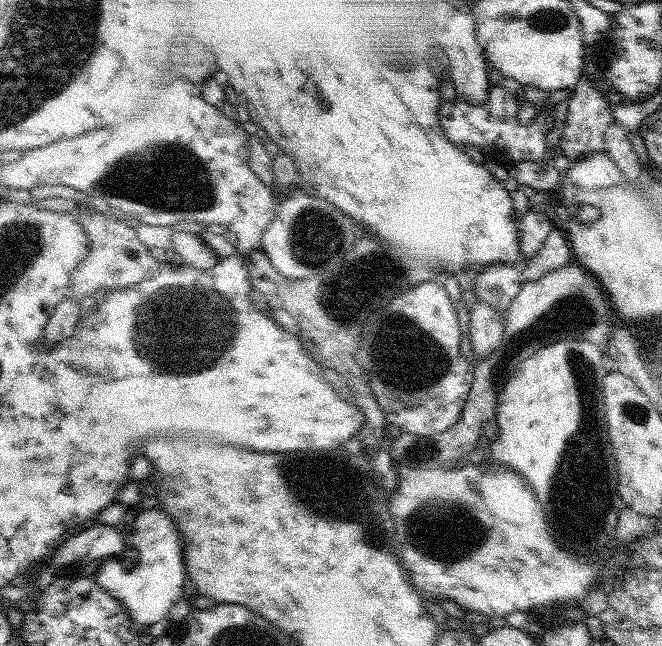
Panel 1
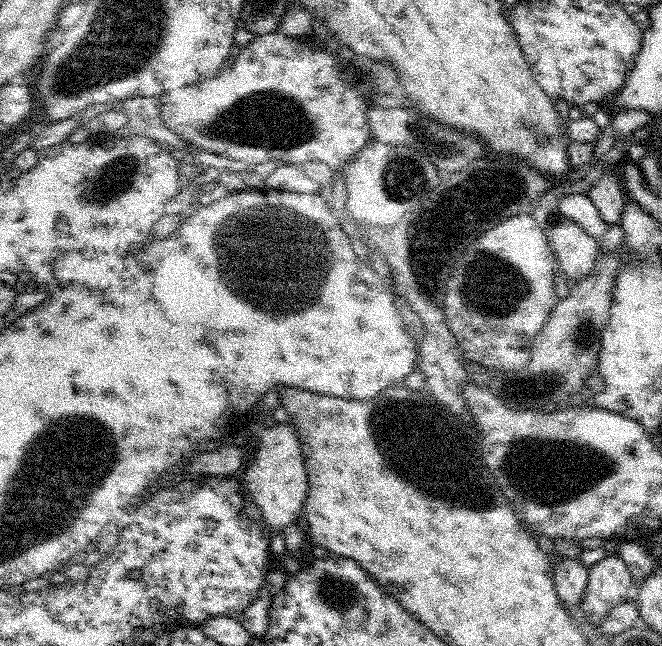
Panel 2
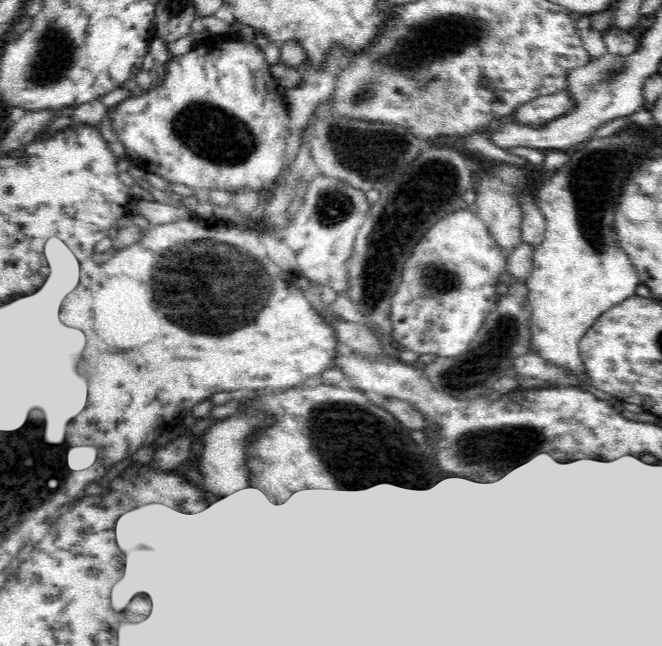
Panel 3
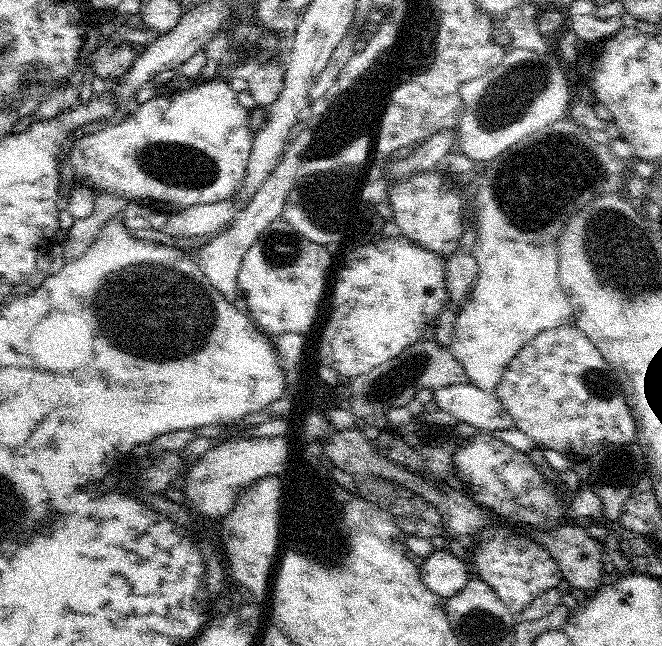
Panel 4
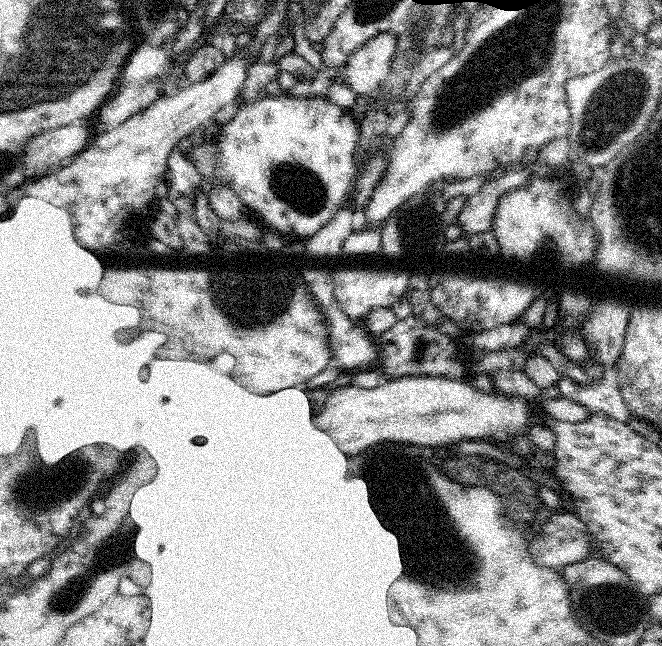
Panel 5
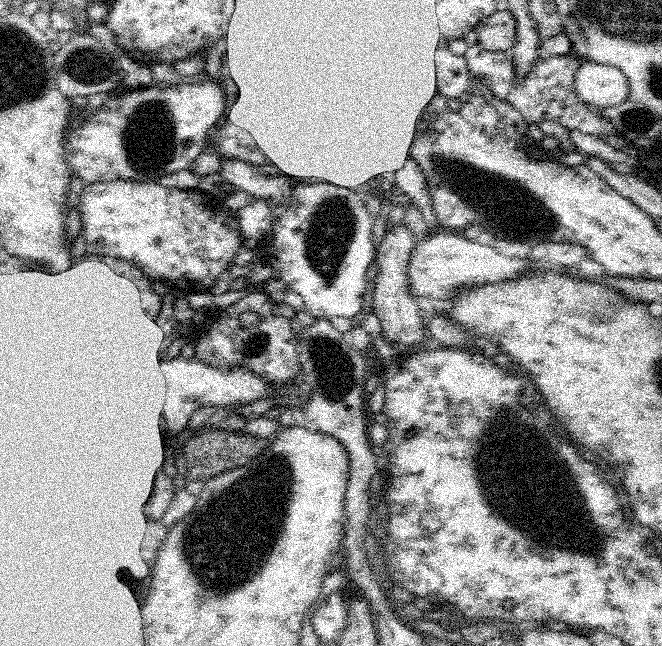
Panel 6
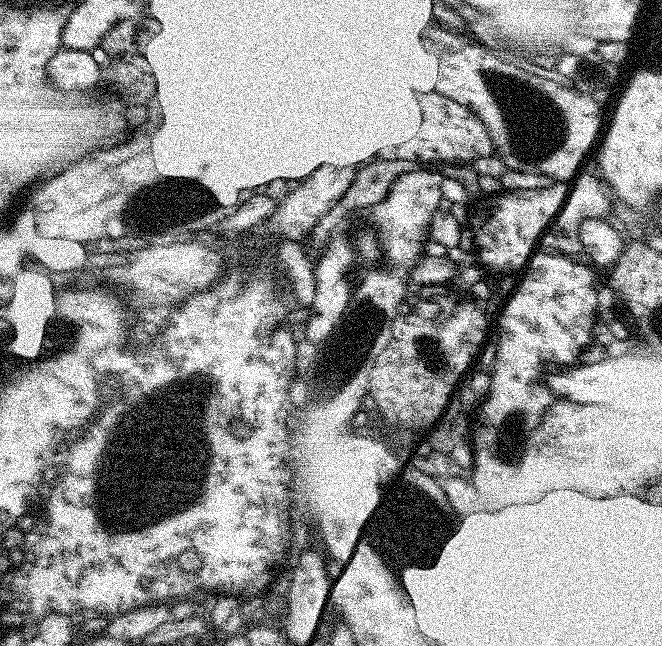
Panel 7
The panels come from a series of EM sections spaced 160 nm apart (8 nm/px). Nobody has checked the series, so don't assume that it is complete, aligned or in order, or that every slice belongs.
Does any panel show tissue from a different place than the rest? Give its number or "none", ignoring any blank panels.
none

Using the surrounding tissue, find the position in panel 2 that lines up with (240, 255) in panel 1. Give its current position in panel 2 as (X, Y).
(324, 189)

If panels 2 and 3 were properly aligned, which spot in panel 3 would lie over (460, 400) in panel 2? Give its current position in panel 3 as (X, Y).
(396, 401)

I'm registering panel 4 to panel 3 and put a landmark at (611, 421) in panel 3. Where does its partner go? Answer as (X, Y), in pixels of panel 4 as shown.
(533, 475)

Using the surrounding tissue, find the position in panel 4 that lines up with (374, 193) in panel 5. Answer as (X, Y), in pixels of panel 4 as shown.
(284, 170)

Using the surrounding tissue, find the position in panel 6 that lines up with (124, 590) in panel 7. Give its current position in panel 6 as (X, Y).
(553, 591)

